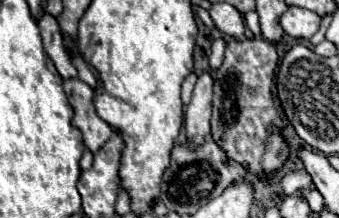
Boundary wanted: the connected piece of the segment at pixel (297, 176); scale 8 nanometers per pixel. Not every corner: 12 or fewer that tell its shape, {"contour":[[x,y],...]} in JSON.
{"contour":[[290,171],[280,179],[286,195],[312,187],[306,171]]}

